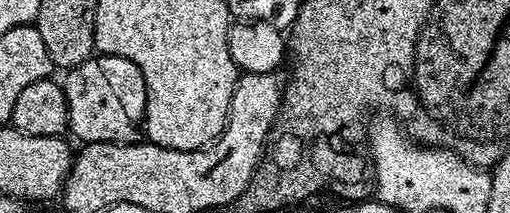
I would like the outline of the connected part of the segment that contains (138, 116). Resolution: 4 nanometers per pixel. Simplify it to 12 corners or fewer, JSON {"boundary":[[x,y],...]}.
{"boundary":[[94,54],[64,73],[70,133],[135,144],[145,83],[135,62]]}

